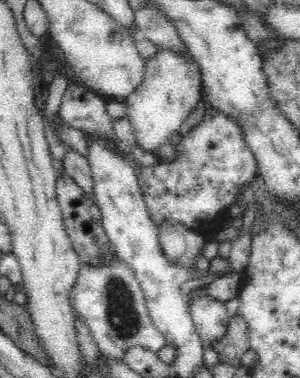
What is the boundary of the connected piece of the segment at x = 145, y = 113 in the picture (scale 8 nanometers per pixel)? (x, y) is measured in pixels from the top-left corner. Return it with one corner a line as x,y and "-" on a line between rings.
158,48
154,57
144,62
142,81
126,96
125,102
126,117
134,126
136,142
143,150
155,154
161,145
169,143
173,134
178,133
180,125
200,101
202,83
200,68
188,48
179,54

